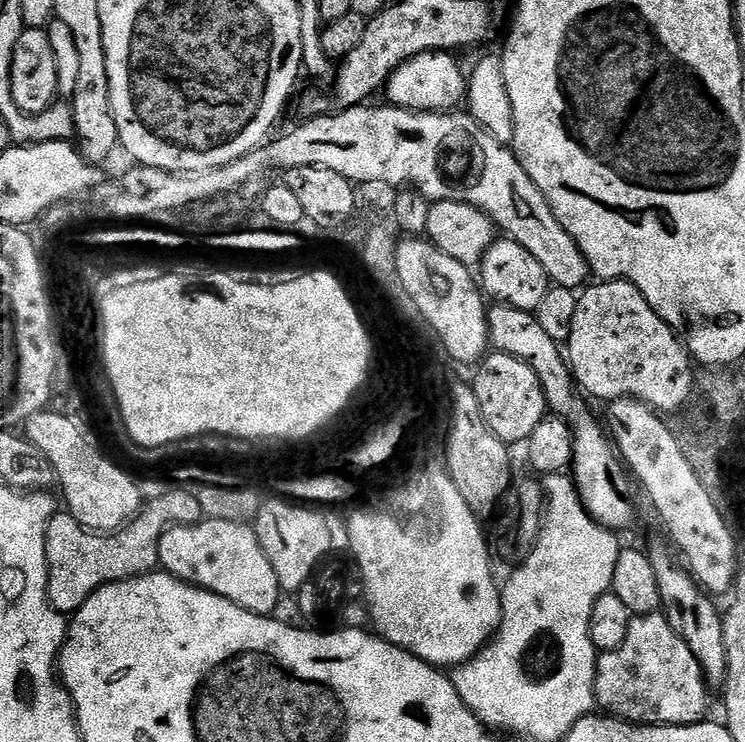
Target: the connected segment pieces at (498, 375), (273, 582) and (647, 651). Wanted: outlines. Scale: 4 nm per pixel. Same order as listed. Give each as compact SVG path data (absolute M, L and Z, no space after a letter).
M497 351L485 355L476 370L476 380L473 379L471 385L478 398L478 406L482 406L482 418L486 418L486 426L494 430L503 444L523 445L530 434L534 434L538 422L549 415L546 394L542 390L542 382L538 382L538 374L534 374L534 370L530 370L522 358Z
M207 518L198 524L176 524L162 534L158 554L160 555L159 567L171 576L176 576L179 580L184 580L196 588L205 588L206 591L218 594L242 606L247 612L253 612L259 616L271 616L274 606L278 605L282 595L278 574L274 574L274 566L270 566L270 558L266 558L252 524Z
M660 612L633 616L626 642L618 650L599 653L596 661L596 702L607 715L645 726L699 724L708 712L709 685L704 671Z

